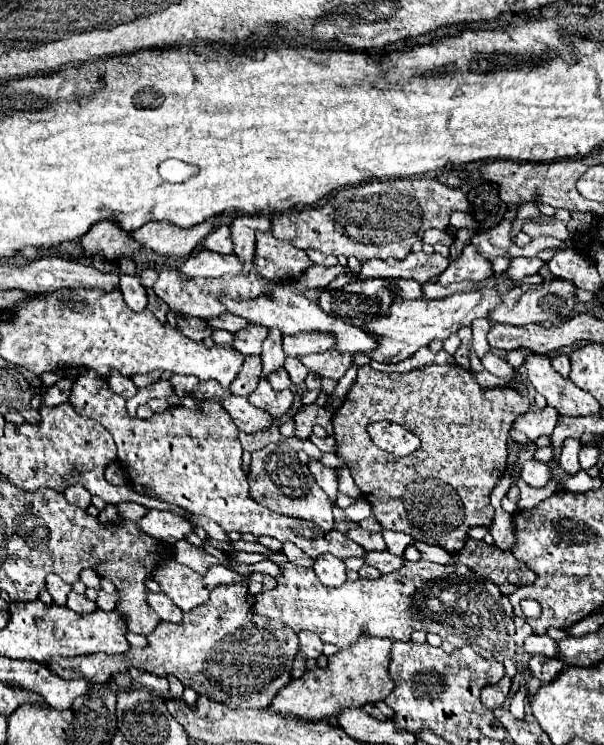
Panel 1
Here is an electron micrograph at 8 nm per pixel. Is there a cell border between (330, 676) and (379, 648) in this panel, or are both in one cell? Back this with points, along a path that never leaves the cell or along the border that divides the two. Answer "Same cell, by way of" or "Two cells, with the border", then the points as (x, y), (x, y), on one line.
Same cell, by way of (341, 672)

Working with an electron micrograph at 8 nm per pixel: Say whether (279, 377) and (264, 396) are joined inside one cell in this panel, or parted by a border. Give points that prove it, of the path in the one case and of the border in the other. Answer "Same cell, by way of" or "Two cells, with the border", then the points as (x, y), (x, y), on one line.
Two cells, with the border (268, 380), (268, 382), (271, 384), (271, 387), (275, 391), (293, 389)

